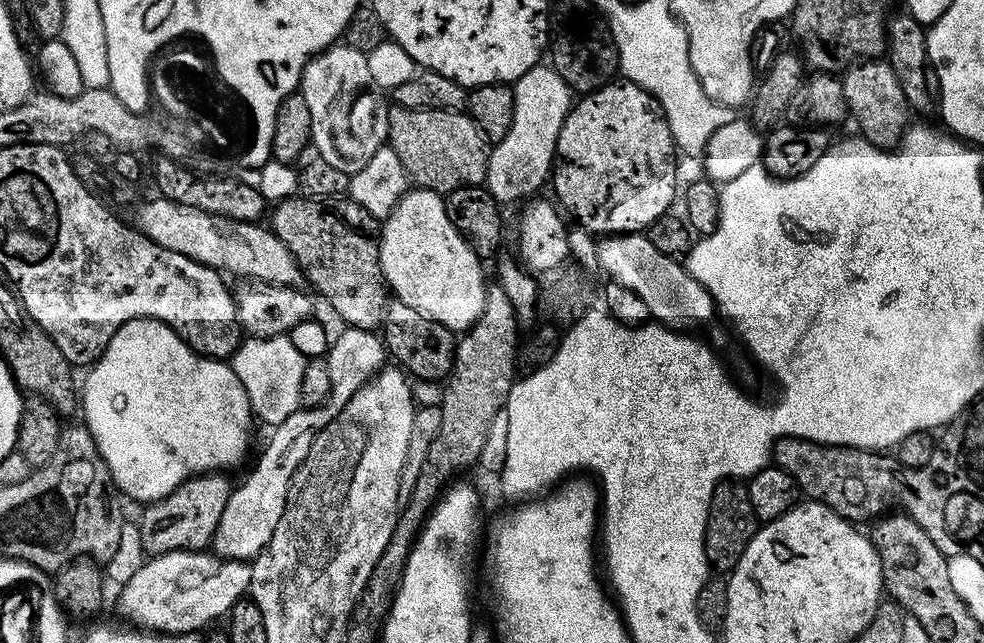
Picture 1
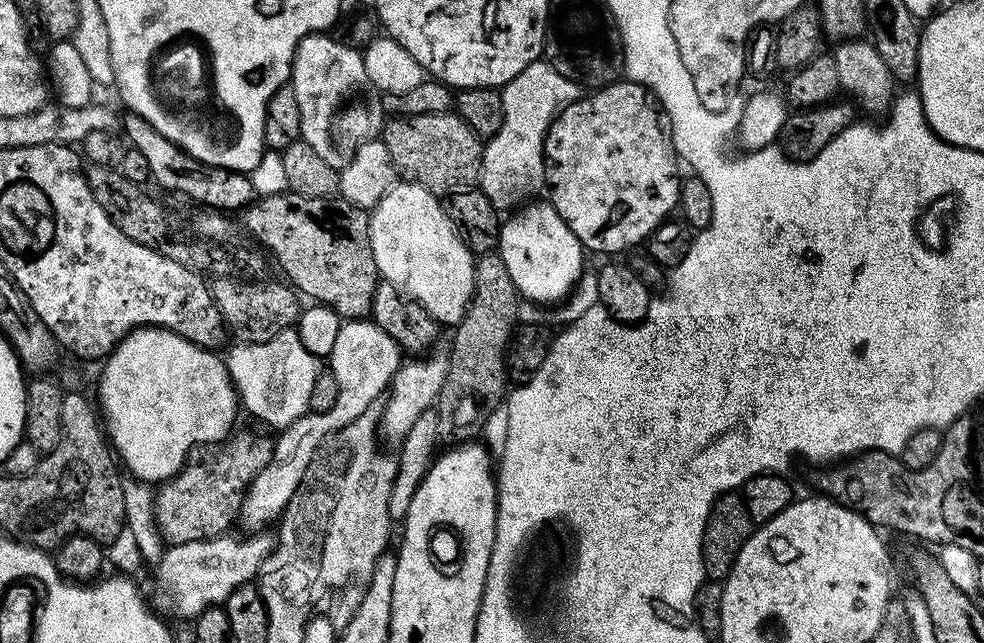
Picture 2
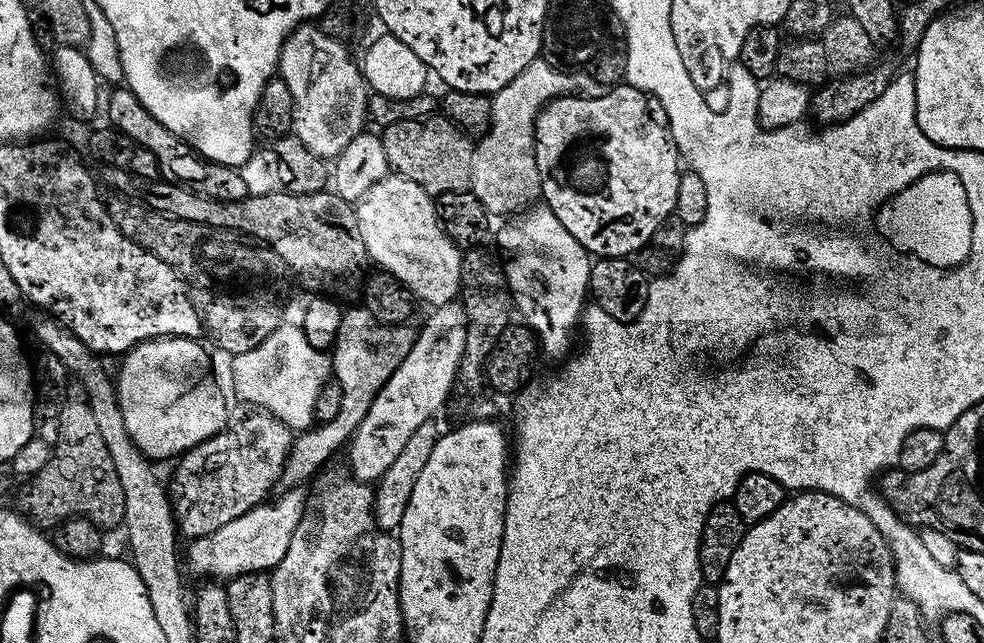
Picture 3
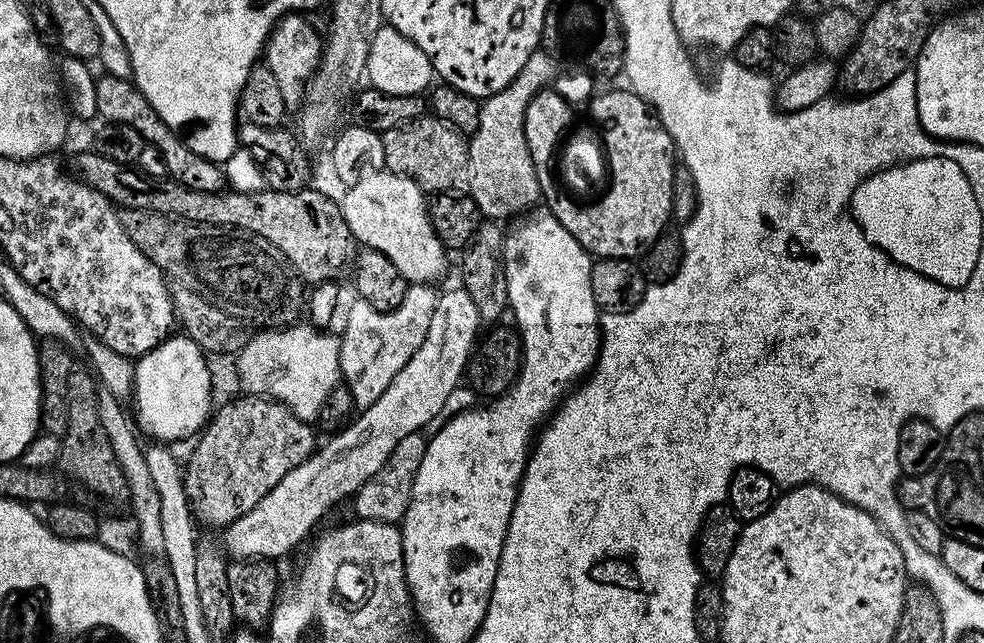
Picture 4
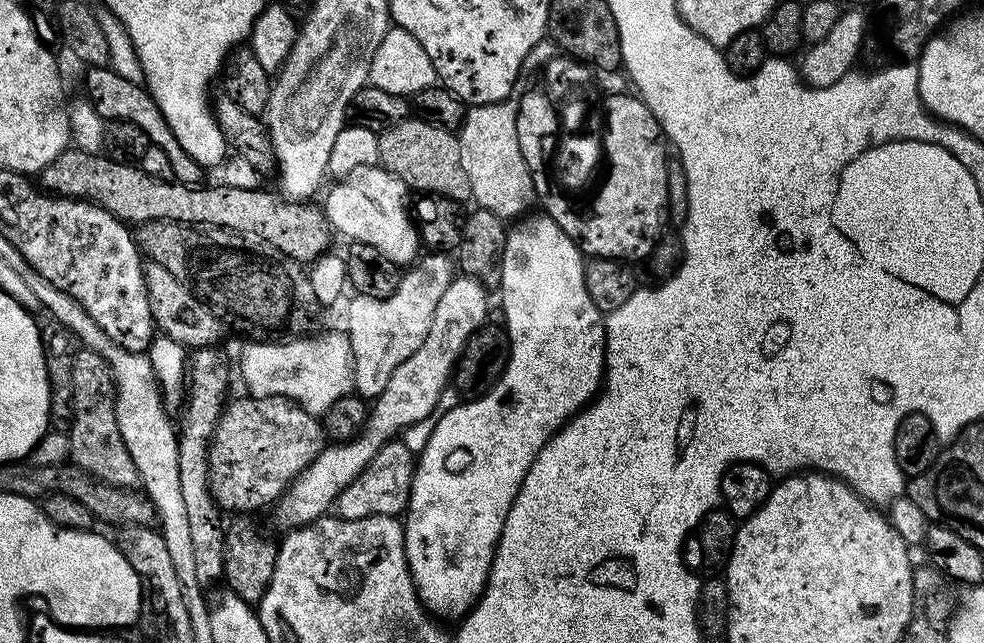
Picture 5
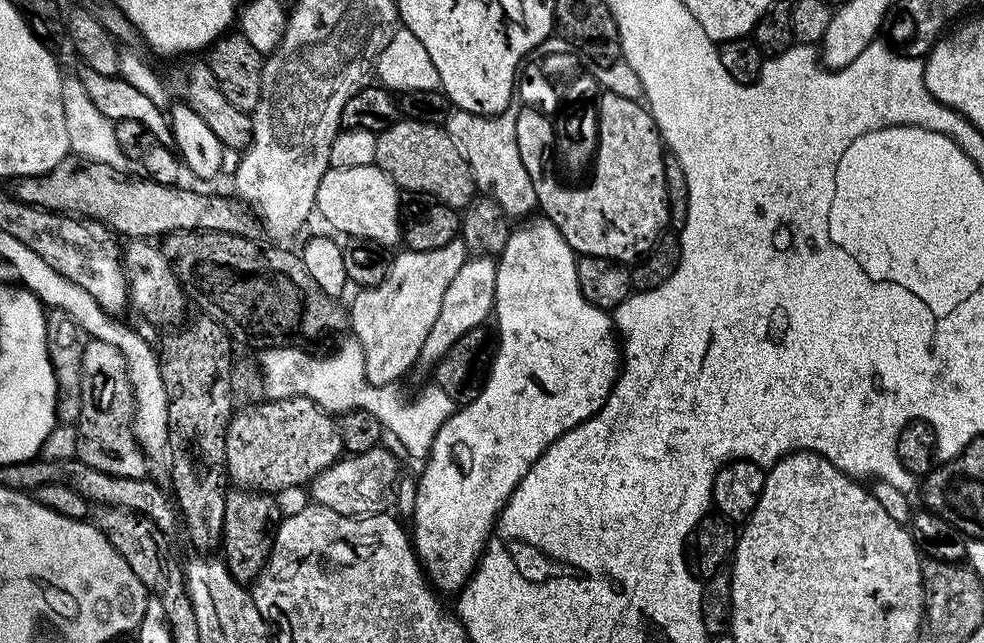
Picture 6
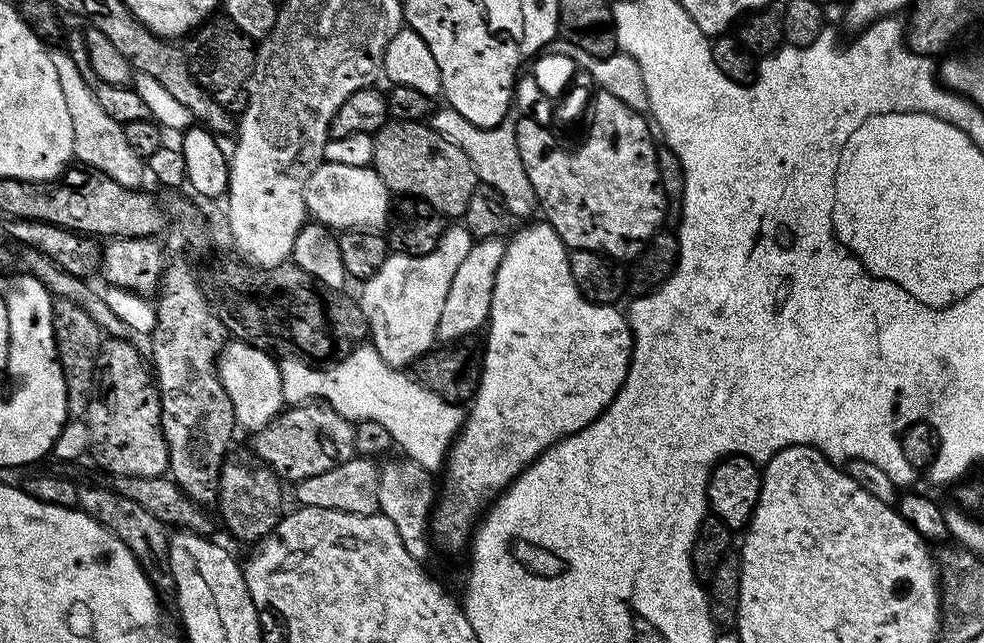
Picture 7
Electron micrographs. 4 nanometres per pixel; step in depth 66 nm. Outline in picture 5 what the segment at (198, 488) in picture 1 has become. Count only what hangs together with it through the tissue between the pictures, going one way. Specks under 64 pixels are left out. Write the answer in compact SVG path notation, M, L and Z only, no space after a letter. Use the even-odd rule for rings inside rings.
M244 394L241 400L229 399L225 403L224 410L220 414L219 420L216 422L216 429L212 435L212 445L208 447L208 465L210 466L210 490L212 497L221 509L228 514L252 514L255 513L255 508L264 508L275 505L287 493L293 480L297 480L310 466L310 462L314 462L314 458L318 458L318 454L326 447L326 437L324 435L324 425L317 417L309 414L300 404L295 404L294 401L286 399L284 396L253 396Z

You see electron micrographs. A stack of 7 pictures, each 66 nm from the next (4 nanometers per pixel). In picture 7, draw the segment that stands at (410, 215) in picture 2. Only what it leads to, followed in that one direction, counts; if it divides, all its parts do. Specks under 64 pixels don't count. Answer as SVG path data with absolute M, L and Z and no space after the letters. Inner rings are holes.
M321 162L309 171L304 181L304 207L313 221L325 228L376 230L387 221L390 193L375 168L371 166L363 168Z

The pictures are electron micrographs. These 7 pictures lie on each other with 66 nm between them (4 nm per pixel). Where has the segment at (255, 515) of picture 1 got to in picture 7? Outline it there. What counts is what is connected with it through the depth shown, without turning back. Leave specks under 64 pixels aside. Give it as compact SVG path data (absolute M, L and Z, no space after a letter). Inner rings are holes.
M445 227L444 236L430 254L390 254L378 271L364 281L358 303L368 323L370 342L387 364L403 369L419 360L424 353L432 351L438 340L438 317L442 315L450 282L454 282L454 273L466 254L470 254L473 243L474 238L467 228Z

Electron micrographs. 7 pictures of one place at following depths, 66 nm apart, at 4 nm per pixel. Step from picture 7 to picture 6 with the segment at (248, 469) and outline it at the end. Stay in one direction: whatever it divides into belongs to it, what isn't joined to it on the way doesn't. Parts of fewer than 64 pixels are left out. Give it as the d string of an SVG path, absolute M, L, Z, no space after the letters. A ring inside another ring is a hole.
M232 490L226 498L226 522L222 541L222 559L230 574L245 586L260 577L260 571L272 553L276 541L276 527L282 519L280 504L275 495L251 490Z

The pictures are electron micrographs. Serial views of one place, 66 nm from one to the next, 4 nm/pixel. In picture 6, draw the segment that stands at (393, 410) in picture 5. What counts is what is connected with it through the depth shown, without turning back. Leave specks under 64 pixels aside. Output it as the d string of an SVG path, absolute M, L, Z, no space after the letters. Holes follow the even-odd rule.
M472 256L465 259L462 270L454 274L450 286L446 286L446 294L442 297L442 306L438 309L438 319L430 326L430 334L426 334L426 342L422 342L419 363L434 366L470 330L481 327L484 320L493 315L496 302L496 265L497 261L490 256Z

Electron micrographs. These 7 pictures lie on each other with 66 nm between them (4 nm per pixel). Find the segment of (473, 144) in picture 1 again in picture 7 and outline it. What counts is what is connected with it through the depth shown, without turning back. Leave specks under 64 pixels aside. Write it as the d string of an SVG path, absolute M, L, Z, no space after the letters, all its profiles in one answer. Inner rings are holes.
M389 119L374 133L374 139L376 145L371 167L382 178L389 193L430 202L434 210L446 218L463 217L478 177L470 158L466 158L462 149L419 120Z

